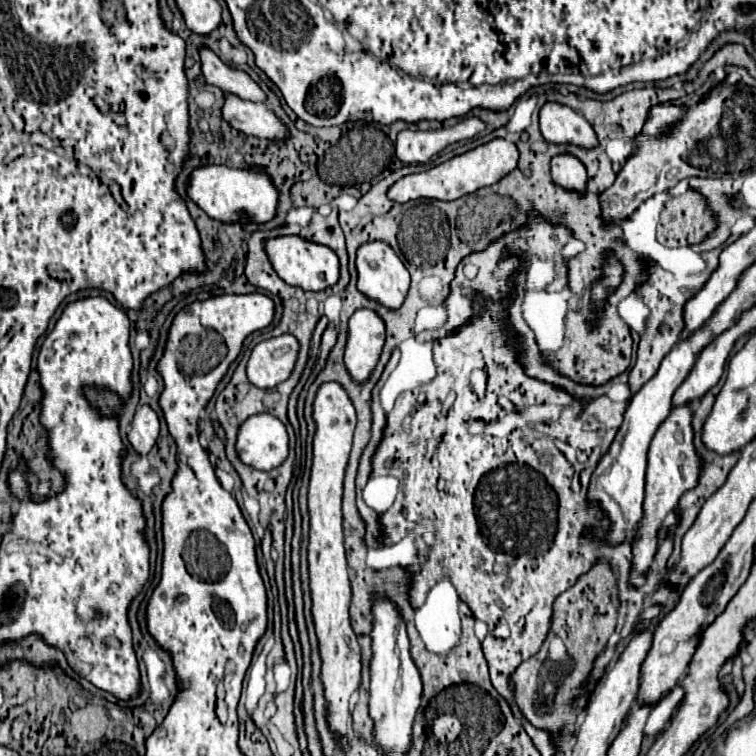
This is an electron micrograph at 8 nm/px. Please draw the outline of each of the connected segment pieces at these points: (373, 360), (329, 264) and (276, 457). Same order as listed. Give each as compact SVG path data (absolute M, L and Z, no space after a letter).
M358 309L348 323L348 345L344 353L350 377L362 385L374 371L384 347L384 323L370 309Z
M278 237L266 241L266 253L282 281L294 287L302 287L306 291L324 291L326 287L332 287L340 279L340 261L332 249L324 245L310 243L300 237Z
M252 415L238 433L238 457L254 469L272 471L288 457L288 431L284 423L270 415Z

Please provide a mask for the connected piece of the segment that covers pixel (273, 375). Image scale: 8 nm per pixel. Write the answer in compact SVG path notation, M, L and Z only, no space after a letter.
M280 335L258 343L248 359L248 379L260 389L270 389L286 381L298 359L300 343L294 335Z

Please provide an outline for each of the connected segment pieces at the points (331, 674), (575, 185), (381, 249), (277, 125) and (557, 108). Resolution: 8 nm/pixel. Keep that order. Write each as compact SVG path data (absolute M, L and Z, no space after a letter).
M324 383L314 401L314 465L310 475L308 509L310 509L310 547L308 547L308 569L310 569L310 589L312 589L312 615L316 625L316 635L320 641L322 655L322 683L328 699L328 721L330 729L340 735L342 747L346 749L348 719L350 719L350 695L360 685L360 645L356 633L350 625L350 581L348 565L344 555L344 535L342 535L342 481L348 463L352 433L356 427L356 413L338 383Z
M558 155L552 159L552 181L566 191L576 191L580 195L586 193L588 175L584 165L572 155Z
M376 241L376 243L360 245L356 255L356 269L358 269L358 289L366 297L370 297L376 303L382 303L386 309L392 309L392 311L400 309L410 287L410 273L388 243Z
M226 95L222 117L238 131L246 135L254 135L258 139L270 139L270 141L288 141L290 131L280 121L276 113L272 113L266 103L254 103L244 101L236 95Z
M546 103L542 107L540 131L544 139L554 145L566 143L582 149L594 149L600 143L592 125L582 115L560 103Z

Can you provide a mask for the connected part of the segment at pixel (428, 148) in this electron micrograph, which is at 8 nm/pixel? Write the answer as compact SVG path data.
M466 117L464 121L444 127L444 129L404 129L396 135L396 157L404 165L428 163L434 155L438 155L444 147L458 143L462 139L472 139L476 133L484 129L484 123L478 117Z

